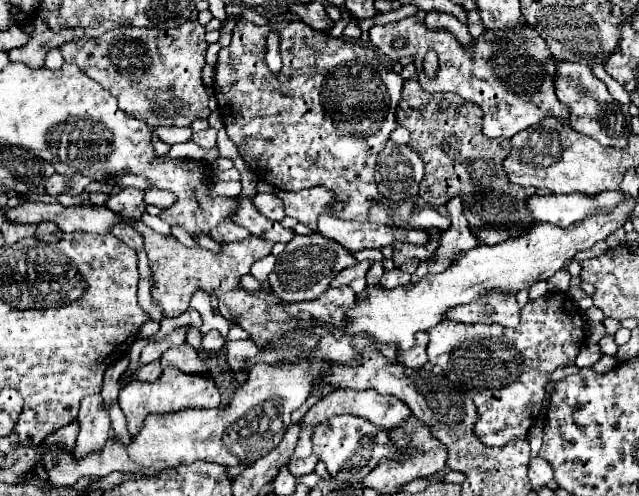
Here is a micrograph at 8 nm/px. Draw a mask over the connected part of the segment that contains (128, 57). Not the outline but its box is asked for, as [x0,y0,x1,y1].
[60,21,210,127]

